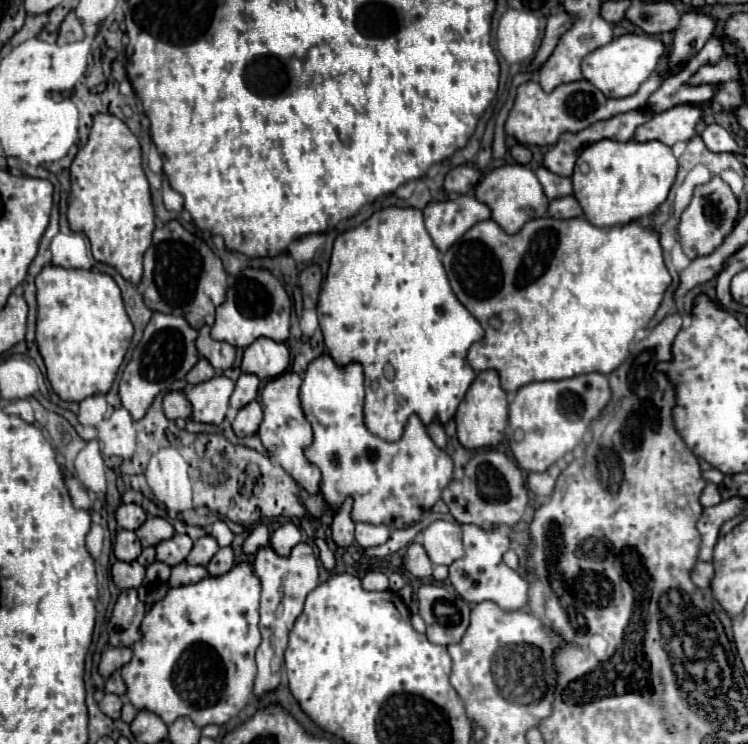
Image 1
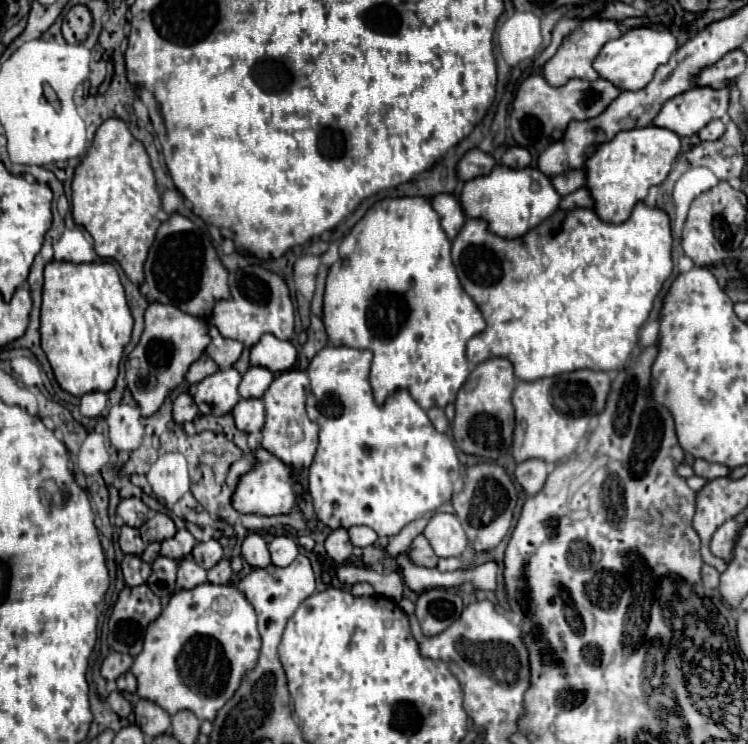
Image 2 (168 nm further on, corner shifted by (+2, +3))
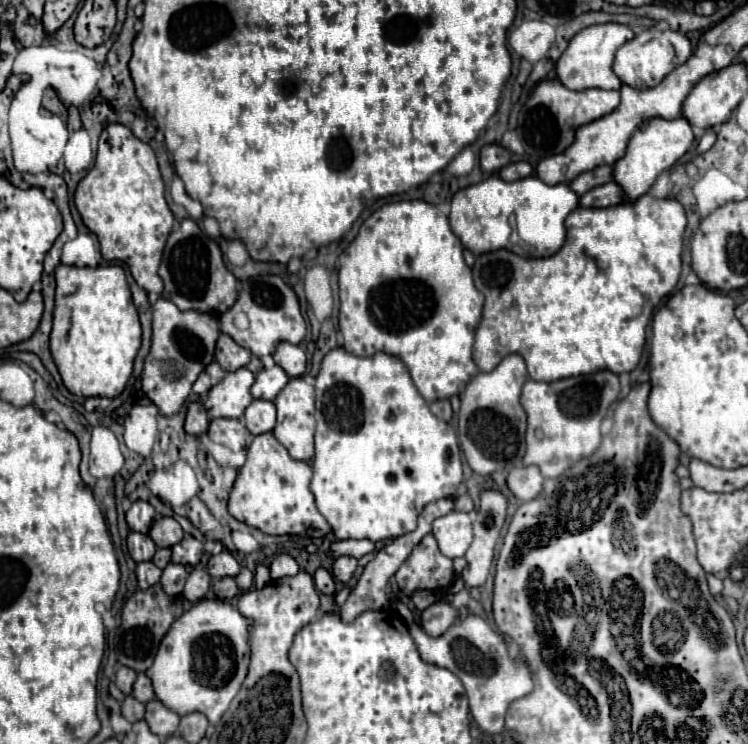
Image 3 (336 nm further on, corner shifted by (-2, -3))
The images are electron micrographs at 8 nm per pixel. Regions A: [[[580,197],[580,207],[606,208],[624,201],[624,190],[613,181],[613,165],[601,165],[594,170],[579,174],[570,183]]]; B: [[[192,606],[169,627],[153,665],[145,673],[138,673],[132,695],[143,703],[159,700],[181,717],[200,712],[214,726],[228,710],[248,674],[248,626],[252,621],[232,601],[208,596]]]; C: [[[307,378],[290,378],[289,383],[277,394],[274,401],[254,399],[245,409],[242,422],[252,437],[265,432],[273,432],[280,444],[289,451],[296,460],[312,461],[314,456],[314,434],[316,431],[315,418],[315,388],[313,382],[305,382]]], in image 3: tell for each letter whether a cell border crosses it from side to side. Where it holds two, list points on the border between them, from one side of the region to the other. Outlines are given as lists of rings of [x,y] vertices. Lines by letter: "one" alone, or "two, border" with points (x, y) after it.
A: two, border (612, 181), (592, 187), (579, 196)
B: two, border (143, 673), (151, 680), (156, 698)
C: two, border (274, 401), (275, 424), (272, 431)

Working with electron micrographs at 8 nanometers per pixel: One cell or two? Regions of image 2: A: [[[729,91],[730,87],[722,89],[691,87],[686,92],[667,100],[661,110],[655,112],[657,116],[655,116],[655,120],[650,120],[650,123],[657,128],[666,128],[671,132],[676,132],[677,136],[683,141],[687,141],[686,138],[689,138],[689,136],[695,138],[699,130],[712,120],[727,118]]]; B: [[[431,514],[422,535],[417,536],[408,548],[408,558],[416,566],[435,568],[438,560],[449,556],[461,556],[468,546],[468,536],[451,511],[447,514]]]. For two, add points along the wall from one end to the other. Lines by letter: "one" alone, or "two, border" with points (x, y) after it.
A: one
B: two, border (421, 535), (430, 546), (440, 558)

